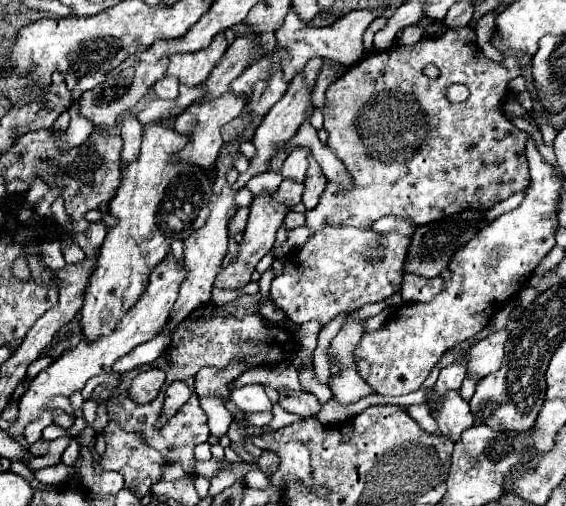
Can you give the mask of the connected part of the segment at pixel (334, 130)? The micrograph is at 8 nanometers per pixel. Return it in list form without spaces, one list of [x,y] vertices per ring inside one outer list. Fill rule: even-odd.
[[[448,29],[442,37],[428,37],[428,39],[420,39],[416,45],[406,45],[406,47],[398,47],[398,49],[388,49],[388,51],[374,51],[370,53],[368,57],[364,57],[358,65],[350,67],[346,71],[346,75],[342,75],[338,81],[334,81],[328,91],[326,91],[326,105],[324,105],[324,129],[328,131],[328,145],[330,149],[338,155],[338,159],[346,165],[348,173],[352,175],[354,179],[354,189],[352,191],[344,191],[340,185],[336,183],[328,183],[326,191],[322,193],[320,197],[320,203],[318,207],[314,207],[312,211],[306,211],[306,227],[316,233],[318,229],[324,229],[326,225],[330,227],[344,227],[344,225],[350,225],[350,227],[356,227],[356,229],[368,229],[374,221],[378,221],[380,217],[386,217],[386,215],[404,215],[408,217],[410,221],[414,221],[416,225],[428,225],[428,223],[434,223],[438,219],[442,219],[444,215],[446,217],[452,217],[454,213],[462,213],[462,209],[468,209],[470,205],[486,205],[492,207],[494,203],[498,201],[504,201],[508,199],[510,195],[518,193],[518,191],[524,191],[530,183],[530,175],[528,175],[528,165],[526,165],[526,141],[530,139],[528,133],[520,131],[518,127],[514,127],[514,123],[510,119],[506,119],[502,113],[500,113],[500,99],[506,95],[508,91],[508,81],[518,77],[520,75],[520,65],[518,65],[518,59],[504,53],[504,63],[494,63],[492,59],[484,57],[480,53],[480,49],[472,43],[464,43],[454,29]],[[428,63],[434,63],[438,69],[440,69],[440,77],[438,79],[428,79],[424,75],[424,67]],[[452,83],[464,83],[470,90],[470,95],[464,103],[450,103],[446,99],[446,89],[452,85]]]

